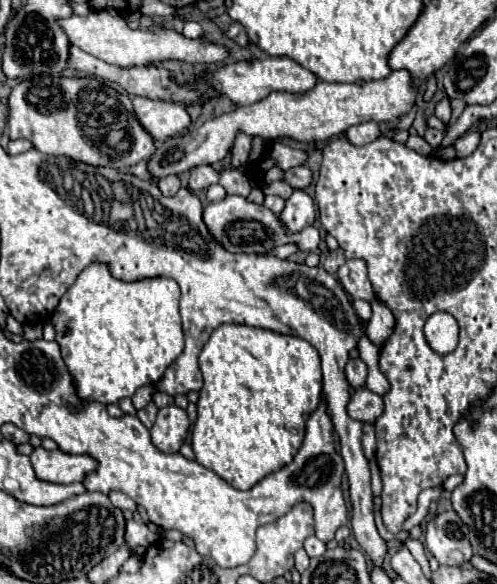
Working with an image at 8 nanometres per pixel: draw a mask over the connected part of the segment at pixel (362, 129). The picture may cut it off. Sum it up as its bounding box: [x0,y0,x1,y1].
[346,122,382,146]

